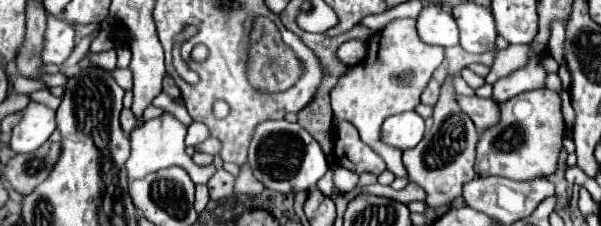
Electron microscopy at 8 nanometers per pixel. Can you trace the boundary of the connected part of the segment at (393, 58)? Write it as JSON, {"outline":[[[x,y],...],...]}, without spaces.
{"outline":[[[412,18],[392,20],[384,30],[376,32],[366,42],[366,46],[366,58],[350,66],[330,90],[332,112],[338,120],[346,120],[356,126],[362,142],[366,142],[376,154],[382,156],[390,172],[396,176],[406,176],[402,152],[380,140],[380,126],[388,116],[414,110],[420,104],[422,90],[444,60],[444,48],[422,42],[416,34],[416,22]]]}

